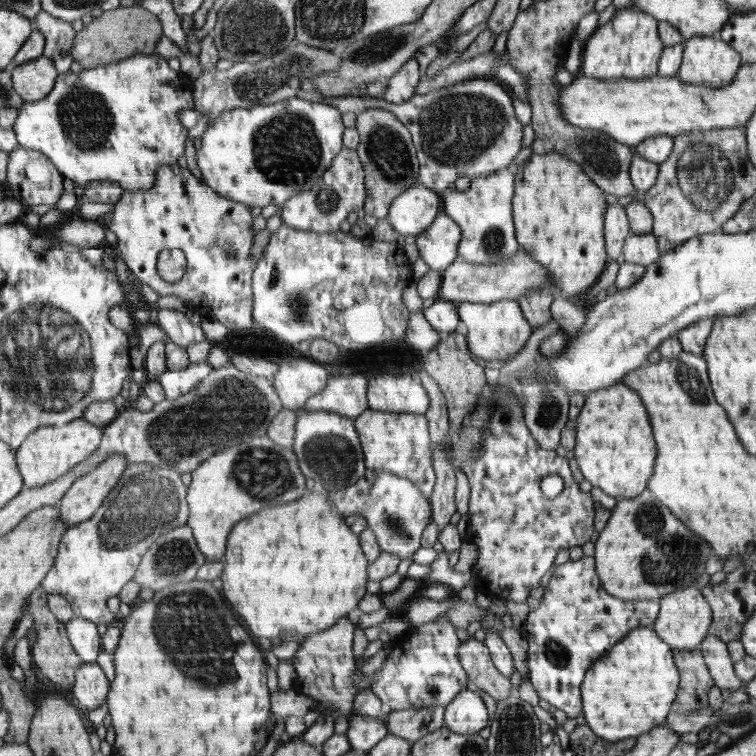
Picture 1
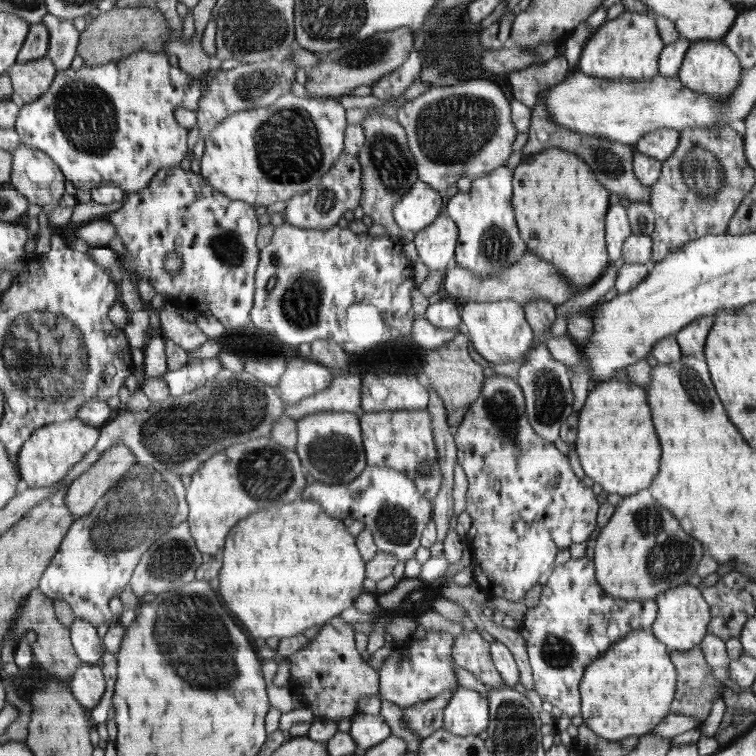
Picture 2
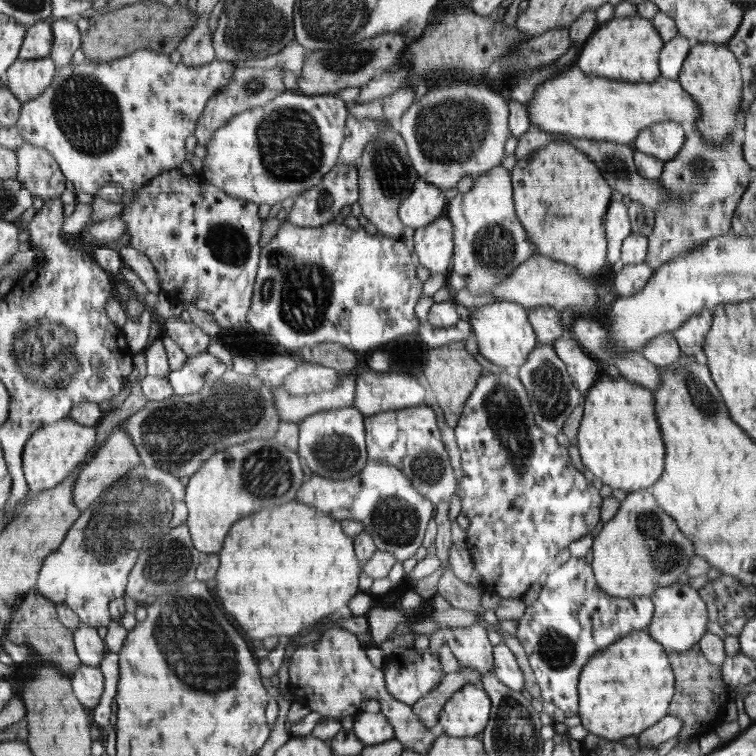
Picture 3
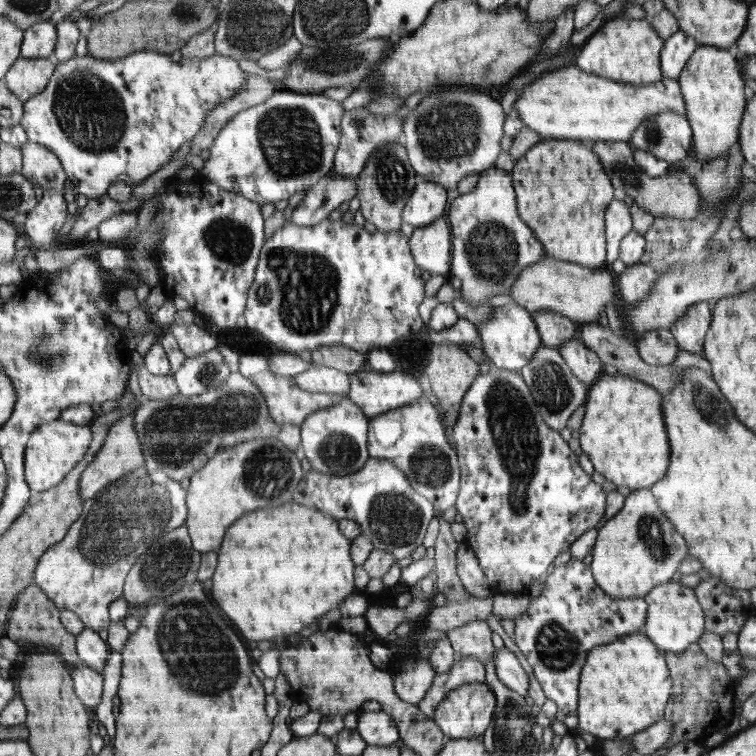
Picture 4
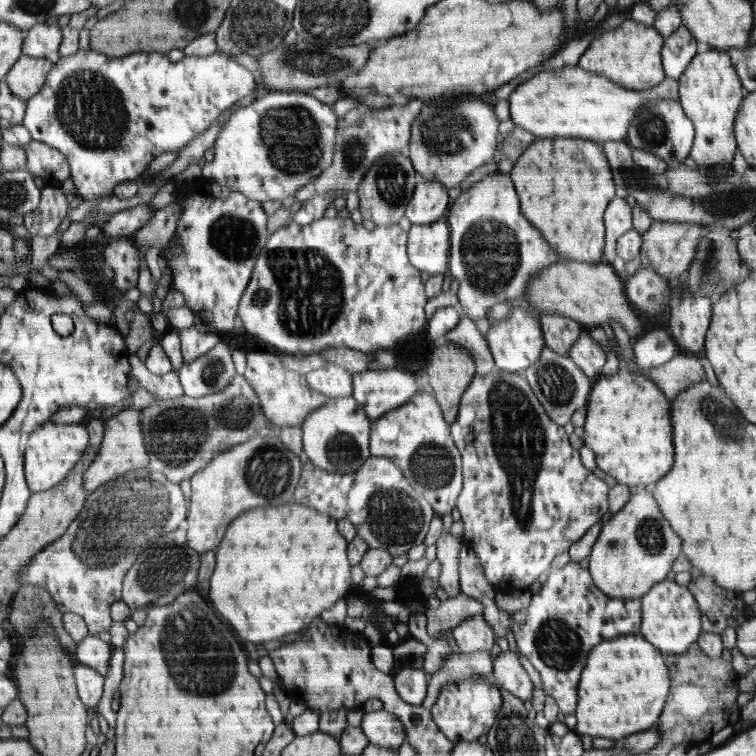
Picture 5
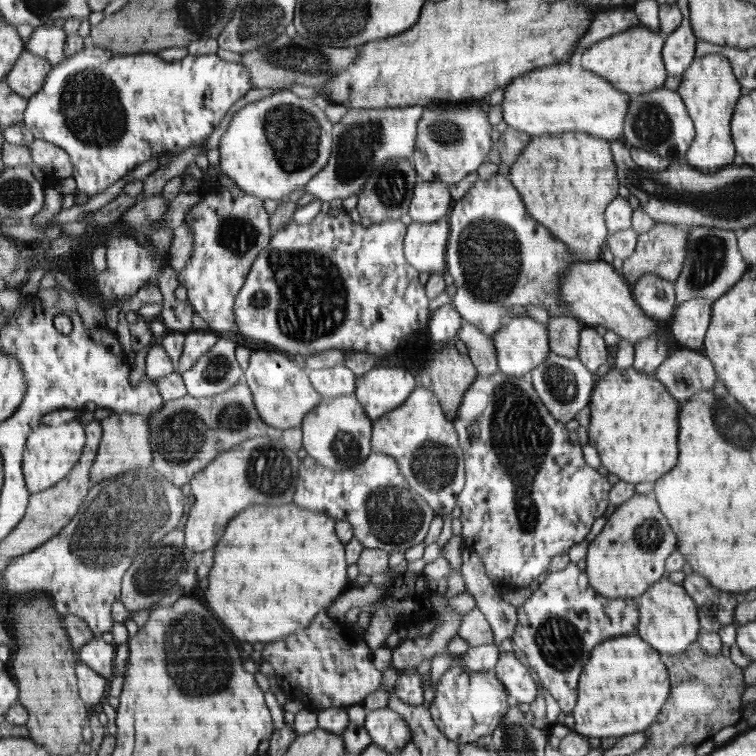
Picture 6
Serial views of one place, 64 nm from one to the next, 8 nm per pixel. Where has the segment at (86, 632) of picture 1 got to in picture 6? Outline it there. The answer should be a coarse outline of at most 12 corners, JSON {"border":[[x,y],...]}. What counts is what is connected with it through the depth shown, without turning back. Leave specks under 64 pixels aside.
{"border":[[95,637],[77,652],[78,660],[110,681],[115,648]]}

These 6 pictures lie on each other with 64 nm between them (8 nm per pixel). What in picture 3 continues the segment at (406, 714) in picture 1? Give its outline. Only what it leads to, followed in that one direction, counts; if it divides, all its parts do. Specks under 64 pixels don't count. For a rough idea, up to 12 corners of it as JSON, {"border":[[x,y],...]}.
{"border":[[460,666],[438,688],[413,704],[427,728],[438,729],[444,703],[464,685],[476,685],[480,671]]}

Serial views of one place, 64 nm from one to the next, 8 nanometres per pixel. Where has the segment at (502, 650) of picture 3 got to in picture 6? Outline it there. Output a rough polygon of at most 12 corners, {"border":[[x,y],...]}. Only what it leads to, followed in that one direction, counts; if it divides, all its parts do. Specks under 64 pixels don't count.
{"border":[[513,652],[494,668],[510,701],[531,704],[538,694],[528,668]]}

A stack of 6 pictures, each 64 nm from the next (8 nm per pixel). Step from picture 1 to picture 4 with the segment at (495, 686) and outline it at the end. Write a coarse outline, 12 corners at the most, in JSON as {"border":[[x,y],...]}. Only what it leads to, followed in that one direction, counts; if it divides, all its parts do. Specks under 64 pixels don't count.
{"border":[[476,620],[446,632],[456,656],[484,663],[496,652],[492,630]]}

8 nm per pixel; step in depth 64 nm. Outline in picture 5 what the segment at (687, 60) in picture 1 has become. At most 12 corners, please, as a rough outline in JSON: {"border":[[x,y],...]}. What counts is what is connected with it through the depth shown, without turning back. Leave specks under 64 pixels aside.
{"border":[[700,47],[678,80],[695,168],[732,162],[746,94],[732,58]]}

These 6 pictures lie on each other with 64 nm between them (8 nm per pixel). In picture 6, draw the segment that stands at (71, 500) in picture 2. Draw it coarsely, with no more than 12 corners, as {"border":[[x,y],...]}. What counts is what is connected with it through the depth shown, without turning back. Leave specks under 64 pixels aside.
{"border":[[112,413],[92,466],[92,486],[150,468],[149,416]]}

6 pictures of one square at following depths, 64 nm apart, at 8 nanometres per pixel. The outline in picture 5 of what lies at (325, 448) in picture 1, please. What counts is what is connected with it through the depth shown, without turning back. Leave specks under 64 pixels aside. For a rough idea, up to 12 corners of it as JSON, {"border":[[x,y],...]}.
{"border":[[352,395],[300,427],[303,456],[348,474],[371,455],[372,420]]}

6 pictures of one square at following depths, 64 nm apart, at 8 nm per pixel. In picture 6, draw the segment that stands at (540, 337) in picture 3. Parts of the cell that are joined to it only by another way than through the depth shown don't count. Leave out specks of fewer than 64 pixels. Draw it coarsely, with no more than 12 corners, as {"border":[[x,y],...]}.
{"border":[[550,316],[551,352],[578,359],[582,326]]}

